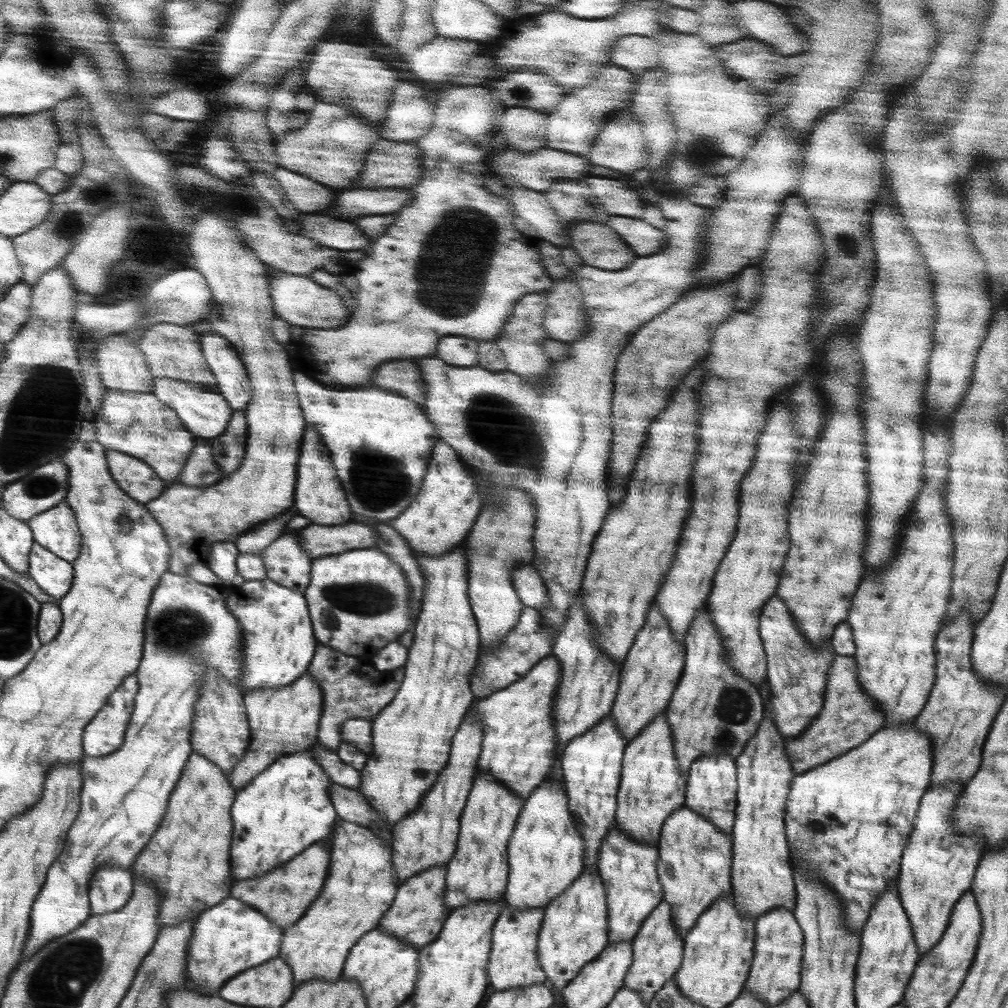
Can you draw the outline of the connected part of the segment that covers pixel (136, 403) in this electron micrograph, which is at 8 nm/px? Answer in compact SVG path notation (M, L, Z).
M109 389L102 401L102 409L93 419L90 416L90 420L82 424L78 439L85 442L98 440L109 451L124 452L146 461L157 469L158 476L172 486L182 478L199 438L186 426L178 412L162 402L156 393Z

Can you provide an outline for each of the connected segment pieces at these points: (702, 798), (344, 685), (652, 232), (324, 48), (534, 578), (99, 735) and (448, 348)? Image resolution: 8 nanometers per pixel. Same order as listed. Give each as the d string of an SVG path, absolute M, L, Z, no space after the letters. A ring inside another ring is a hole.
M704 756L694 762L688 778L685 806L701 813L722 831L732 834L736 822L737 763L732 756Z
M318 644L309 672L324 692L324 714L321 715L320 731L317 741L326 749L337 751L344 742L344 724L350 719L364 718L372 720L381 714L396 698L401 687L390 671L375 669L370 660L348 656L344 652Z
M611 215L608 222L637 256L653 255L666 246L667 237L663 229L656 228L649 221L628 216Z
M324 40L316 46L312 58L310 58L310 68L304 74L306 84L322 94L321 100L334 100L334 104L346 104L346 108L358 108L356 112L362 110L362 114L376 126L382 122L384 112L389 110L392 100L392 86L396 88L398 84L398 72L394 72L394 82L392 82L392 70L386 68L382 60L368 58L372 52L366 46L358 44L348 44L342 40Z
M522 564L514 568L513 584L526 607L532 607L536 611L550 607L552 601L548 586L542 580L541 573L531 564Z
M135 673L110 696L109 703L86 728L86 756L102 758L114 755L120 748L125 747L140 691L141 681Z
M448 335L437 344L436 358L461 367L470 367L480 361L480 342L462 335Z

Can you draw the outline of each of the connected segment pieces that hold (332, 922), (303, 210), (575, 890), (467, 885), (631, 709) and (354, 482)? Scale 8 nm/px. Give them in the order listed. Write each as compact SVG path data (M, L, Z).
M338 819L336 829L332 832L331 848L332 866L329 867L329 876L325 879L324 891L321 892L320 898L309 907L300 920L284 930L284 942L281 944L279 957L292 968L296 988L298 984L310 978L325 981L341 978L350 951L357 946L359 940L380 925L385 912L393 906L393 900L402 884L393 863L393 848L365 825Z
M276 168L272 172L272 176L278 180L280 188L284 190L284 194L294 205L294 209L301 214L323 213L331 206L330 202L334 200L334 194L313 178L284 170L284 168Z
M586 869L580 878L544 907L538 934L538 963L554 990L564 990L608 946L608 890L599 871Z
M488 773L476 774L461 816L457 852L446 864L448 895L445 901L450 910L465 907L474 901L494 901L505 896L509 880L509 840L524 806L525 800L496 777Z
M654 600L646 624L640 630L628 658L621 664L620 690L611 711L628 742L637 738L654 718L667 712L685 671L685 644L677 640L676 633L670 629L669 621L656 603Z
M303 372L296 375L296 381L306 424L321 433L326 448L330 449L352 512L380 522L400 516L400 512L406 510L408 504L420 494L422 484L426 484L426 471L434 456L434 447L442 442L438 425L432 423L429 414L422 408L424 404L373 385L370 388L329 388Z

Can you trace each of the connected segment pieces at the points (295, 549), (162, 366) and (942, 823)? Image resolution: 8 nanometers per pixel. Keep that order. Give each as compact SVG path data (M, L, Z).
M285 531L281 538L259 552L259 556L270 580L294 591L305 592L313 560L300 543L300 531Z
M160 323L146 331L140 345L148 357L155 377L185 380L189 383L204 385L214 391L220 391L219 380L205 355L201 333L196 334L196 332L191 325Z
M964 781L950 782L944 786L930 785L921 800L912 838L909 839L901 860L898 894L910 919L920 956L933 950L941 942L958 899L973 886L977 868L981 864L982 850L986 846L980 831L964 834L958 833L954 828L953 812L957 810L958 798L964 794L965 788Z

